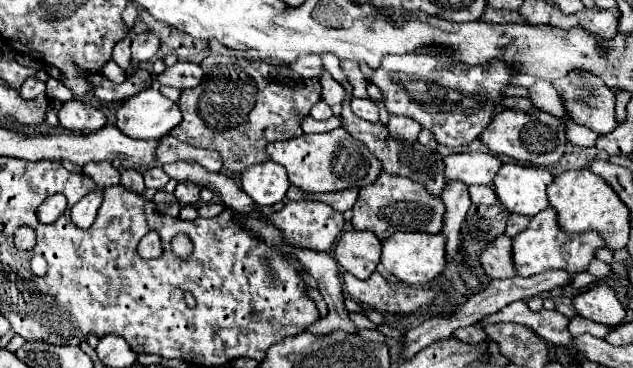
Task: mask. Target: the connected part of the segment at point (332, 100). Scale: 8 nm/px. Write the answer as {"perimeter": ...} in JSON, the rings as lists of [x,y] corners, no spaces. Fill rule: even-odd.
{"perimeter":[[[324,73],[322,79],[320,79],[320,83],[322,83],[322,99],[324,99],[328,105],[336,105],[336,103],[342,103],[342,101],[344,101],[344,97],[346,97],[344,87],[342,87],[340,83],[336,83],[336,81],[330,77],[330,73]]]}

